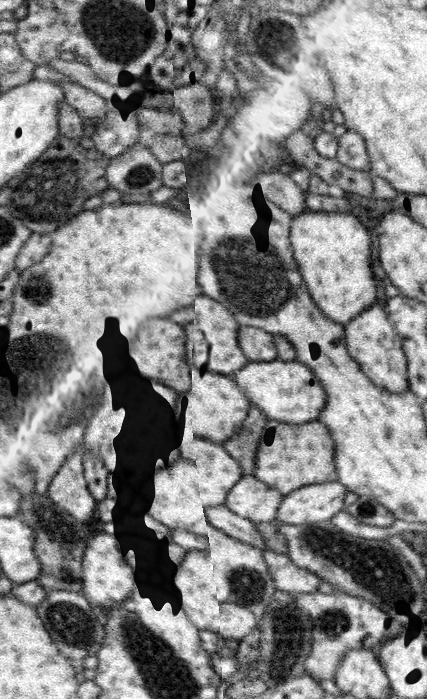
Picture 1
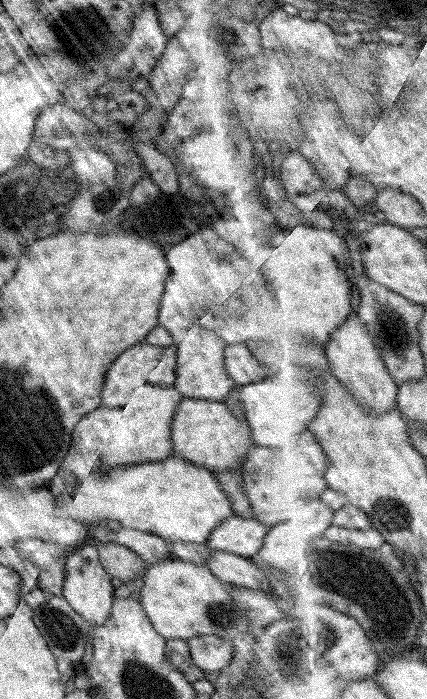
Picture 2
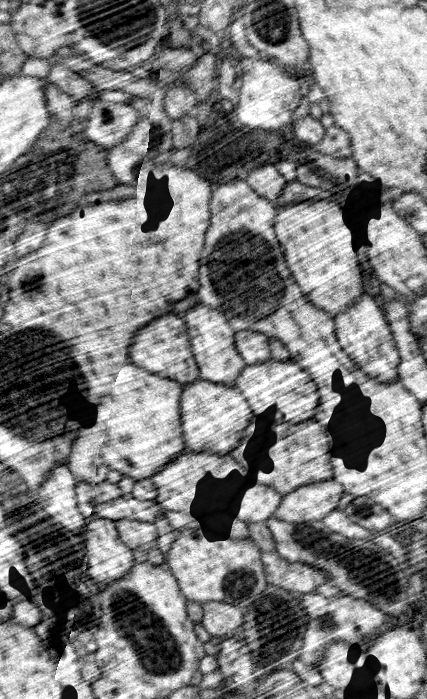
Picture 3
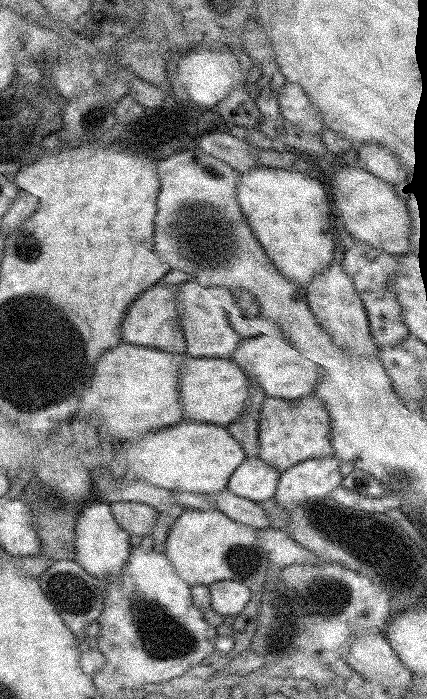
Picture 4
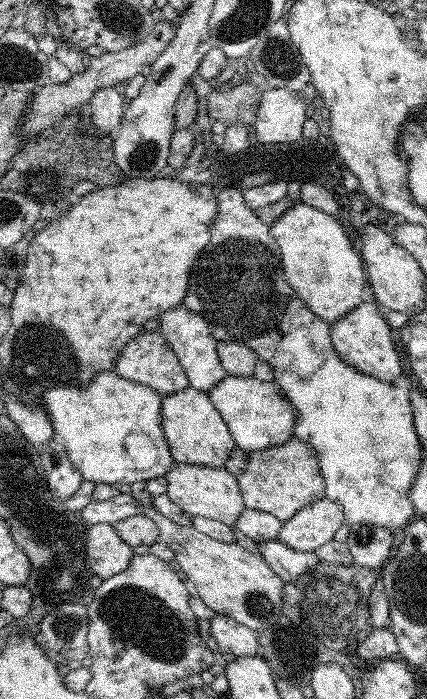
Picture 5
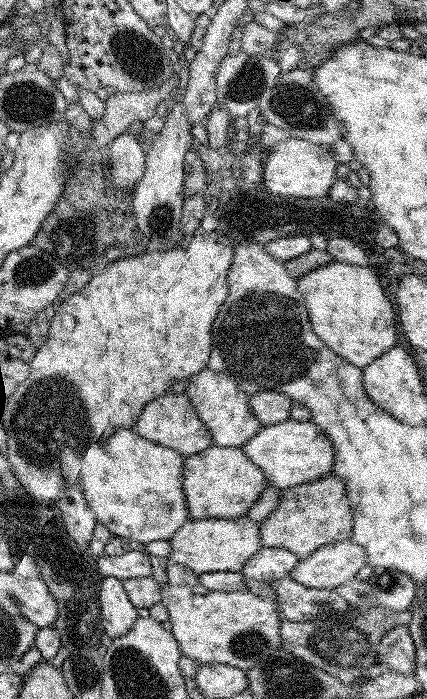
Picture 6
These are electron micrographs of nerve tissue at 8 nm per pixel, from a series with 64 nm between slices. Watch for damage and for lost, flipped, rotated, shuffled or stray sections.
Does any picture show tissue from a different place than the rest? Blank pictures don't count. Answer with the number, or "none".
none

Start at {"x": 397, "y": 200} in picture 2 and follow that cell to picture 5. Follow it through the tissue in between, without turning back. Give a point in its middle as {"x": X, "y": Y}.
{"x": 415, "y": 239}

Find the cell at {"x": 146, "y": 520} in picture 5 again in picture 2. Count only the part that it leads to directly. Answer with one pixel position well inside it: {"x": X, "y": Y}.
{"x": 124, "y": 564}

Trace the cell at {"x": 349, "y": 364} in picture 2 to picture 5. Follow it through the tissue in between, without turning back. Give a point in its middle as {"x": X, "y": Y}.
{"x": 364, "y": 336}

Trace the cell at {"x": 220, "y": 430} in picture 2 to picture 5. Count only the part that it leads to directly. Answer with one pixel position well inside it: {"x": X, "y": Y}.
{"x": 196, "y": 432}

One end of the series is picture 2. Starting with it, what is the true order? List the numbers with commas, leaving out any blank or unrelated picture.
2, 4, 1, 3, 6, 5

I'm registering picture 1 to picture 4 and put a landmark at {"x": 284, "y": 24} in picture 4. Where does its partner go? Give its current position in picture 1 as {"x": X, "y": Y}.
{"x": 349, "y": 67}

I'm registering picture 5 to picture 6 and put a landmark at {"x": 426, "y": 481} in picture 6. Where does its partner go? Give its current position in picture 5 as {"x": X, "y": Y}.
{"x": 397, "y": 435}

